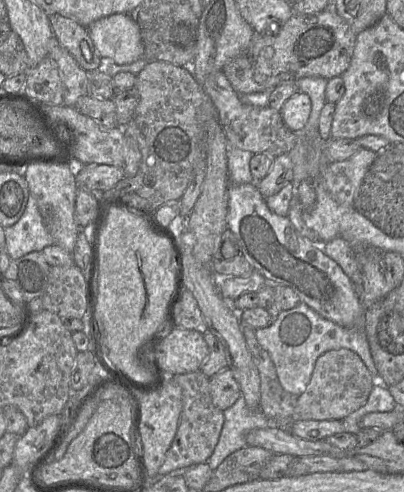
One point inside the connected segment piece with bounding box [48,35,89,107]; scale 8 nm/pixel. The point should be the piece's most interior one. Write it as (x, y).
(74, 78)

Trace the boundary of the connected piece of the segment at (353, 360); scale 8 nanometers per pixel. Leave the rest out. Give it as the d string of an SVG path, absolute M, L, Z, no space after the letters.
M340 348L321 354L314 365L305 391L298 396L292 421L344 420L363 406L374 385L374 377L354 351Z

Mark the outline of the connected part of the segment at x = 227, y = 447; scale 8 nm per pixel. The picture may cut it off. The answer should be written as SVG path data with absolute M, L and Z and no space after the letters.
M241 394L238 400L228 409L223 411L224 424L219 441L207 460L214 471L229 455L246 446L246 435L259 428L278 427L277 423L258 410L250 409L244 396Z

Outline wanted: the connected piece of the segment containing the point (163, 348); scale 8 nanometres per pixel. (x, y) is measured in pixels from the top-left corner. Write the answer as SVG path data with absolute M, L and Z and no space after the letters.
M177 327L157 347L156 358L167 376L200 370L209 354L203 334Z

